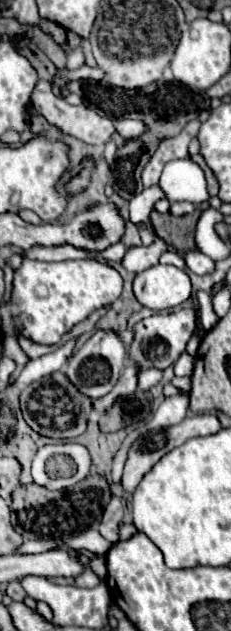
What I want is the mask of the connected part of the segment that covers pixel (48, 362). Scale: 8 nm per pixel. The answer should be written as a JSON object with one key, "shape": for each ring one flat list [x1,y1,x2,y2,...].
{"shape":[[68,341,64,347,60,347,58,351,54,351,54,353,48,353,48,355,42,355,42,357,38,357,38,359,32,359,24,369,22,369,22,373,18,375,18,385,20,387,26,387,26,385,30,385,32,381,38,381,38,379,42,379,42,377,46,377,46,375,50,375,50,373,54,373,54,371,60,371,62,367,64,367,64,363,70,359,70,355,72,355,72,349,74,349,74,345]]}

